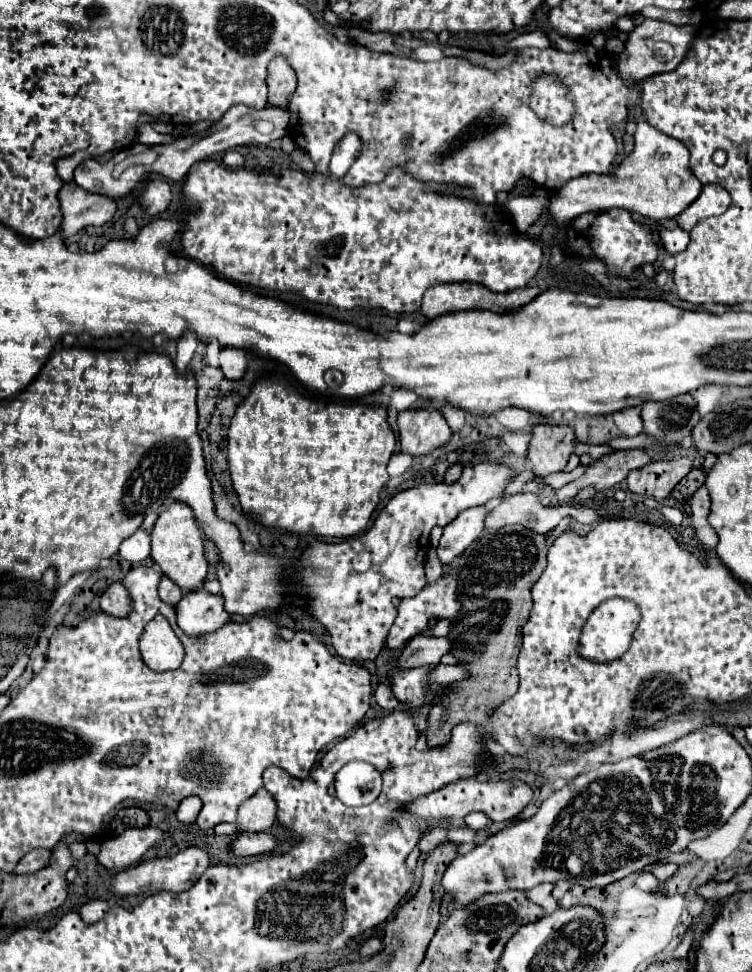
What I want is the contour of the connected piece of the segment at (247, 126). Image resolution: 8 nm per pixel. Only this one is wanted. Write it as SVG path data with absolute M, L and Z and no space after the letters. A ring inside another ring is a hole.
M233 106L217 124L213 124L209 130L205 132L197 132L197 134L191 134L191 136L185 136L181 140L175 140L171 144L165 144L161 148L155 148L157 150L157 158L153 162L153 172L155 174L161 174L173 182L183 182L189 168L195 164L195 162L201 162L217 152L227 152L235 146L241 146L241 144L269 144L269 142L275 142L283 136L287 136L289 132L289 120L291 120L291 114L289 114L289 108L263 108L263 110L253 110L253 108L247 108L247 106ZM257 120L263 120L263 122L271 122L273 124L273 132L269 134L261 134L259 130L255 130L253 122Z

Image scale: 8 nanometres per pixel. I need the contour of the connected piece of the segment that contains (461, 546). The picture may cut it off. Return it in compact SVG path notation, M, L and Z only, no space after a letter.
M475 506L463 510L453 522L443 528L443 536L437 548L437 554L443 564L449 564L453 558L463 554L463 550L481 534L483 522L487 518L485 506Z

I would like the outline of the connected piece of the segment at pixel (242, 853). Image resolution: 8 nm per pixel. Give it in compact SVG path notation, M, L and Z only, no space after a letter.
M239 832L239 836L229 844L231 854L235 858L259 856L275 852L279 846L279 838L273 832Z

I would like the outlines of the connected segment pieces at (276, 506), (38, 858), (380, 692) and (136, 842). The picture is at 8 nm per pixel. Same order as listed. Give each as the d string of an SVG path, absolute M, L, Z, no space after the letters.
M287 374L261 378L253 384L249 396L235 410L227 442L231 480L243 511L264 528L317 537L348 537L366 530L379 504L379 492L389 478L387 462L395 452L385 406L321 402L317 396L301 394Z
M31 850L21 858L21 862L15 866L13 874L27 874L27 872L37 872L49 862L49 852L47 850Z
M381 682L381 684L377 686L377 690L375 690L375 702L377 702L377 706L383 708L383 710L395 710L395 708L399 706L397 698L391 694L391 688L389 688L385 682Z
M129 828L123 834L109 838L101 844L97 862L105 866L107 870L121 872L135 862L141 860L141 856L157 846L163 840L163 832L159 828Z

